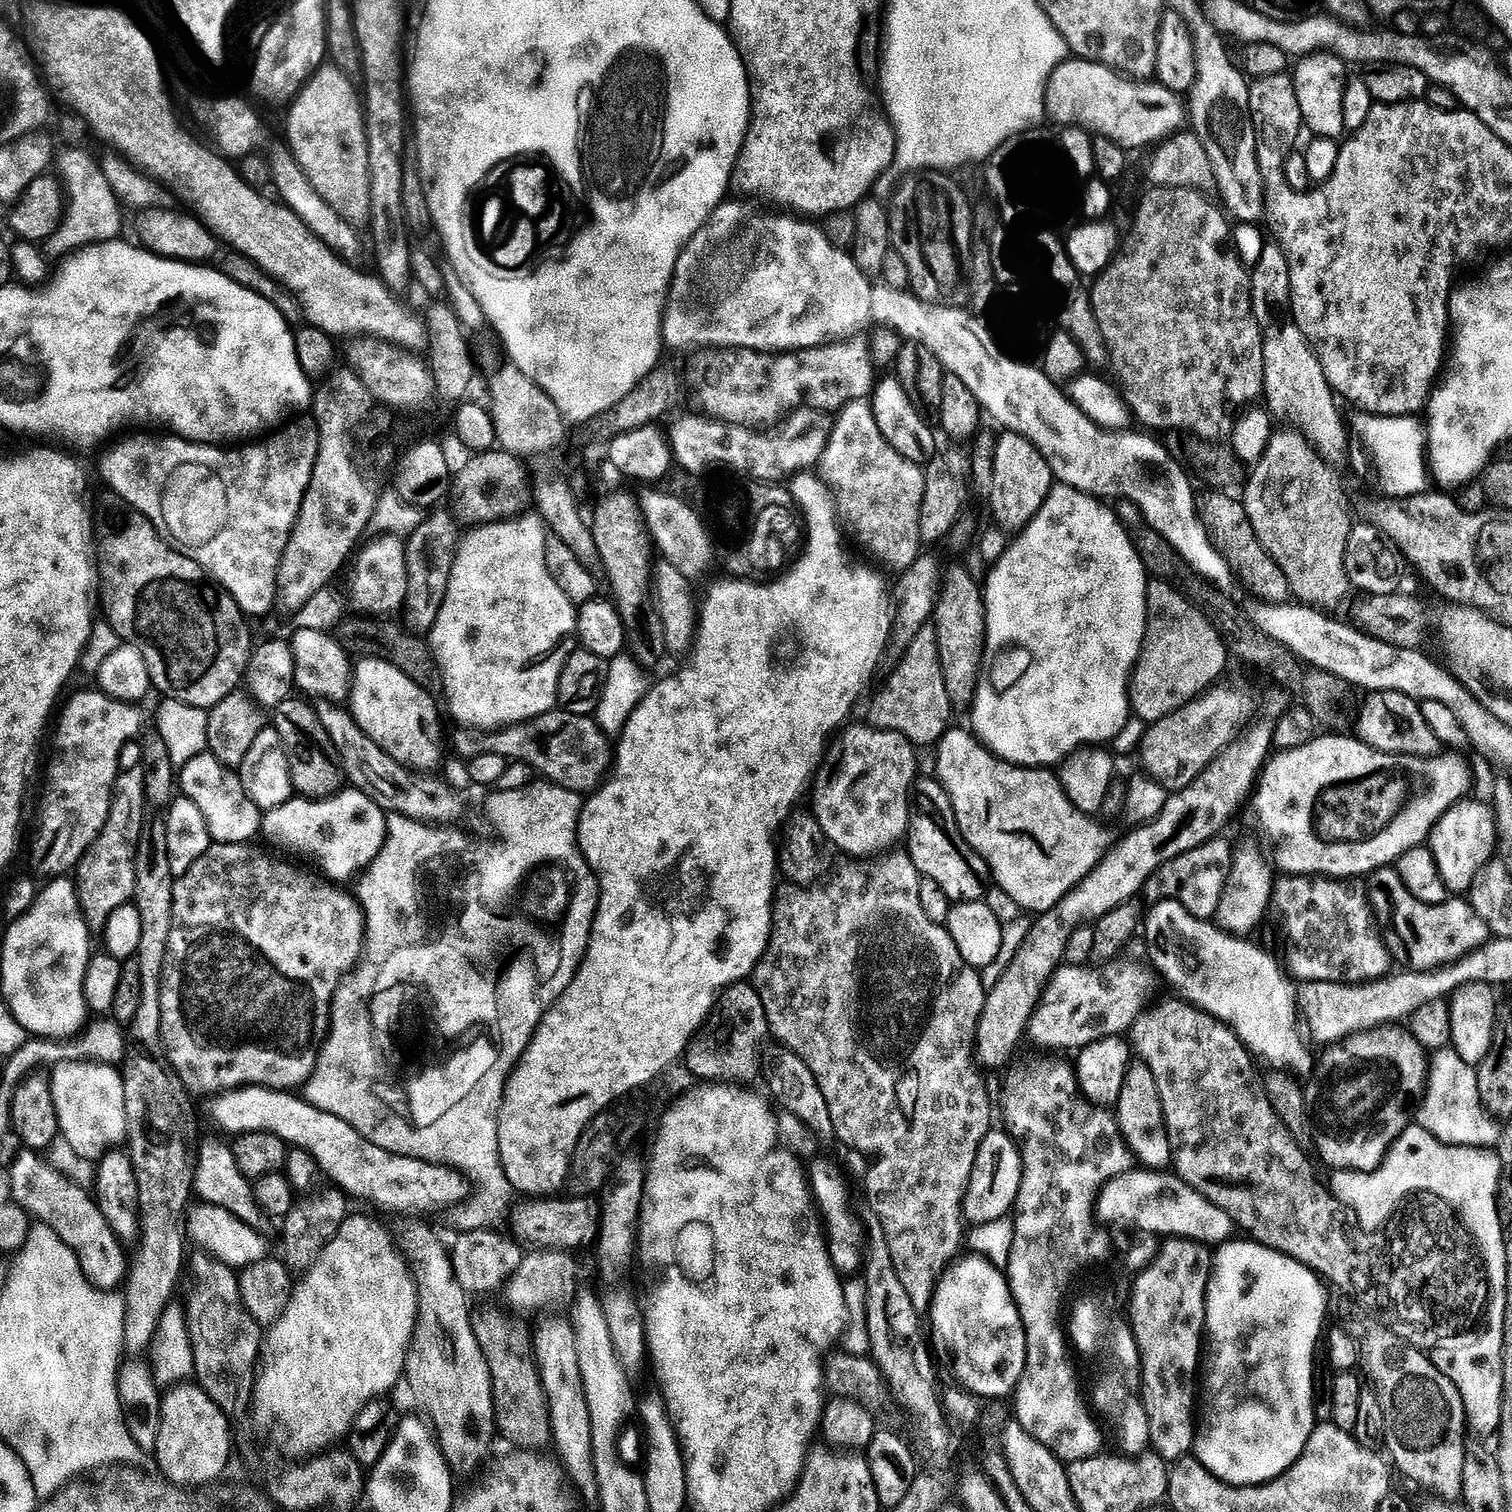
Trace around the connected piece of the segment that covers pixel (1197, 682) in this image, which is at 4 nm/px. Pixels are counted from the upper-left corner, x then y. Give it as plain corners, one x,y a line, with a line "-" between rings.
1149,579
1148,625
1140,656
1128,682
1131,715
1151,726
1174,714
1213,687
1221,679
1219,676
1223,674
1228,660
1228,645
1212,620
1201,611
1192,612
1192,608
1180,600
1180,590
1171,582

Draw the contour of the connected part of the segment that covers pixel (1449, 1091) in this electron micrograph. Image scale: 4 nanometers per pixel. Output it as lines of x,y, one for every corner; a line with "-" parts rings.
1452,1045
1431,1055
1427,1084
1420,1103
1422,1106
1418,1112
1417,1125
1434,1134
1444,1144
1471,1148
1498,1146
1496,1144
1502,1136
1502,1128
1481,1100
1476,1068
1468,1064

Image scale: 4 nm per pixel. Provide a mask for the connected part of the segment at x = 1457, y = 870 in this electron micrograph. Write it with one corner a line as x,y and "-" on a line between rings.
1465,798
1455,804
1432,828
1432,835
1426,844
1432,849
1437,870
1449,893
1471,893
1474,878
1497,855
1498,816
1492,813
1491,807
1491,803
1480,799

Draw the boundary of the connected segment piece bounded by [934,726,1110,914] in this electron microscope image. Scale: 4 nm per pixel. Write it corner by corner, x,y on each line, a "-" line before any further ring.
953,726
948,729
946,735
941,738
940,743
935,745
934,752
936,752
936,772
934,772
935,779
940,781
941,786
946,790
946,794
951,801
955,802
957,812
960,815
960,823
964,825
964,831
971,837
972,843
976,847
983,849
985,858
991,868
991,875
998,883
999,891
1010,894
1014,898
1021,909
1032,912
1040,912
1036,914
1048,914
1059,905
1060,901
1076,887
1081,884
1086,877
1096,869
1097,864
1104,858
1105,852
1110,847
1110,839
1104,833
1104,828
1099,824
1099,819
1088,816
1082,810
1078,810
1070,802
1068,795
1064,793
1064,785
1061,784
1059,775
1055,771
1049,770
1047,767
1020,767
1017,764
1010,764
1004,759
1000,759
983,743
976,738
971,731
965,730
963,732
959,726

